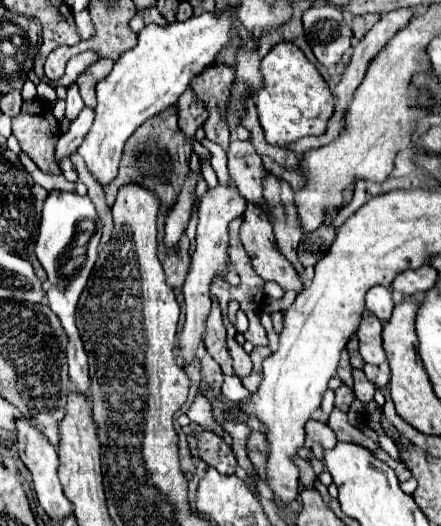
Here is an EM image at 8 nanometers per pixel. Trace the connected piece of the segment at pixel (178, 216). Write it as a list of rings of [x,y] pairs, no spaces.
[[[189,173],[185,181],[185,189],[181,191],[181,197],[177,205],[171,209],[167,223],[165,223],[165,245],[175,245],[181,237],[181,233],[187,229],[191,209],[195,205],[195,175]]]

